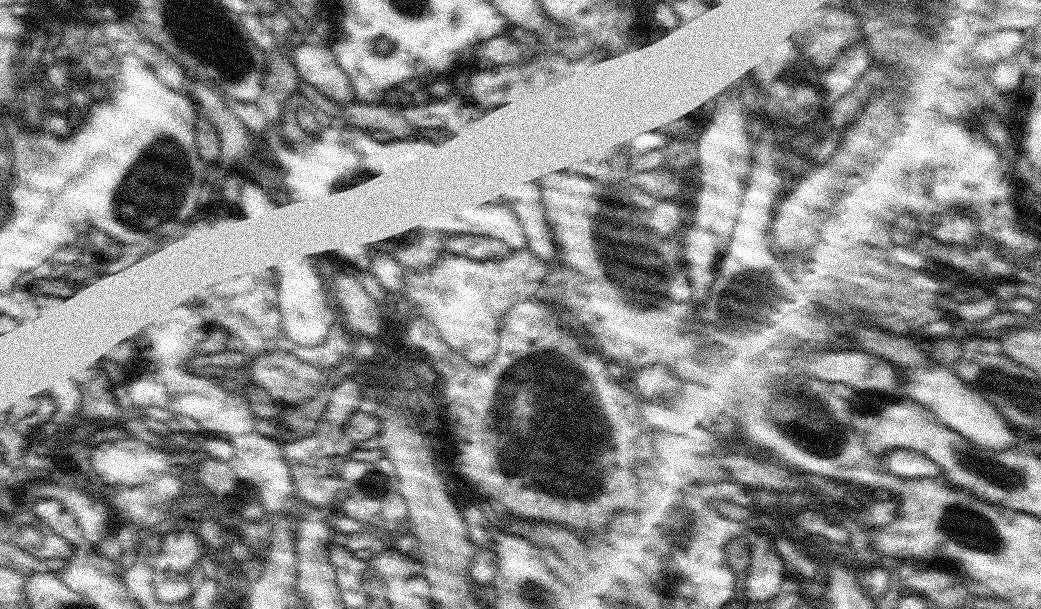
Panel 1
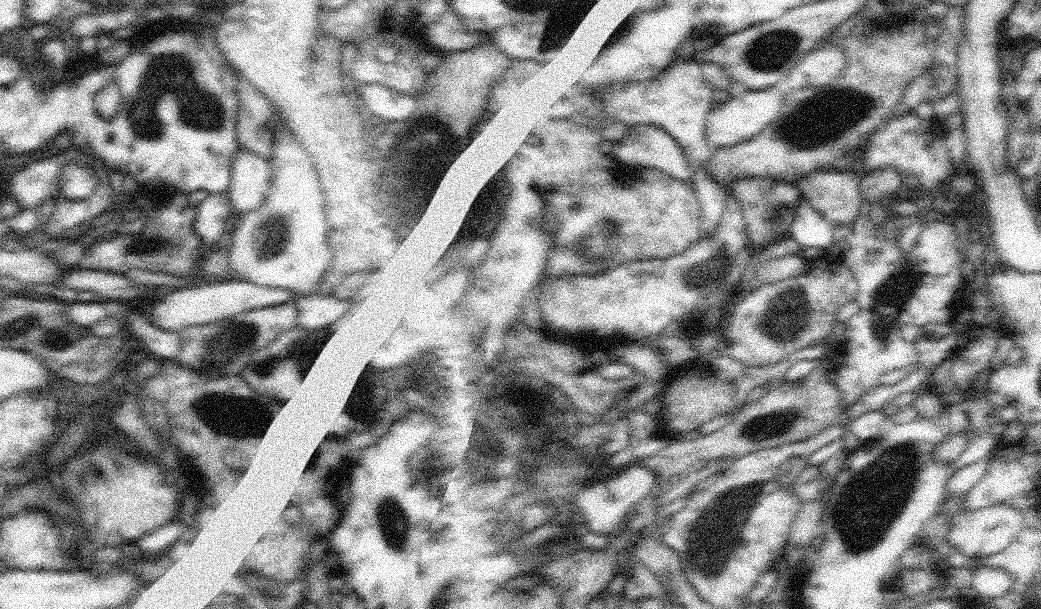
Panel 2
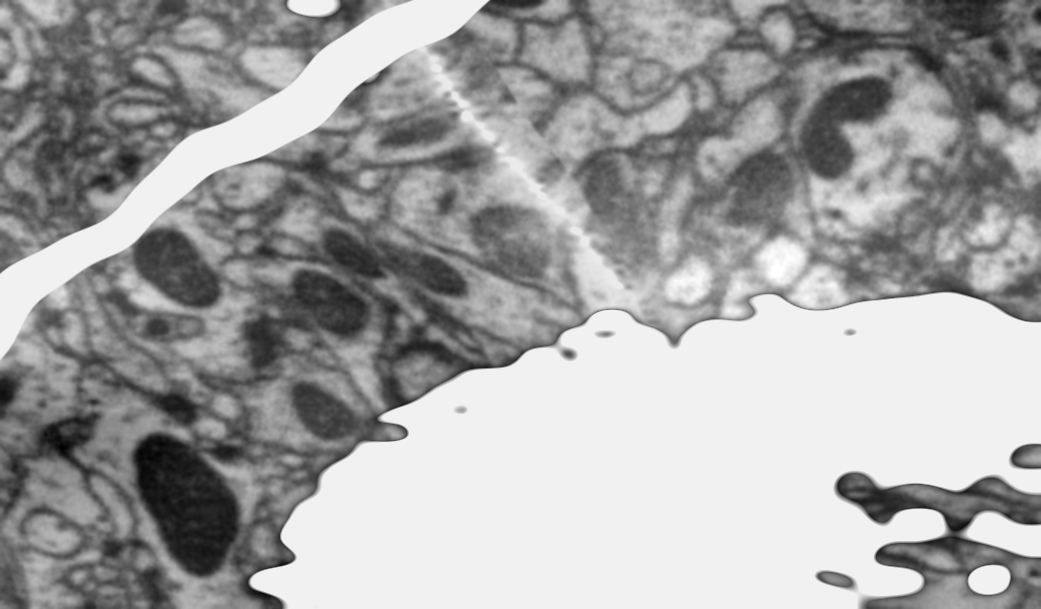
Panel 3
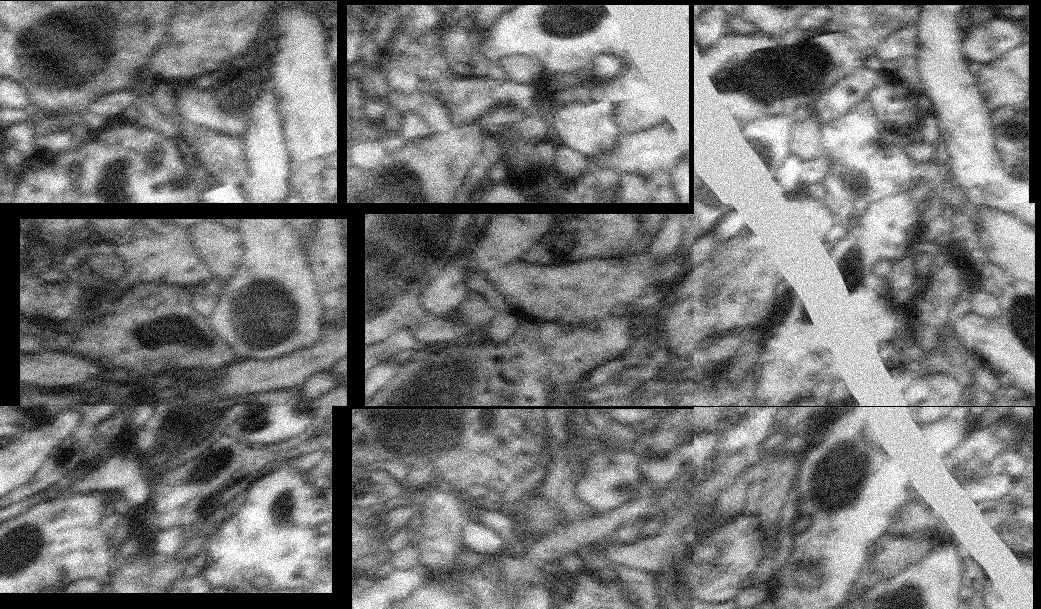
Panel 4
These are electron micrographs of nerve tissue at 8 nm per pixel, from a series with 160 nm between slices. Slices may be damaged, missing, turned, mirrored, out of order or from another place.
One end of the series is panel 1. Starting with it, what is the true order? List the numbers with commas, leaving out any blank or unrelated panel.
1, 4, 2, 3

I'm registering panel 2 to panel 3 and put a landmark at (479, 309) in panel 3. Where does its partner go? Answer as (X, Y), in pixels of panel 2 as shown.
(646, 316)

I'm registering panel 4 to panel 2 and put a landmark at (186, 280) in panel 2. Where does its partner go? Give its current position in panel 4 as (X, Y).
(188, 367)

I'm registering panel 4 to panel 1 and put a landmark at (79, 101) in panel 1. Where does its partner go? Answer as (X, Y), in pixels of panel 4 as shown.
(911, 135)

